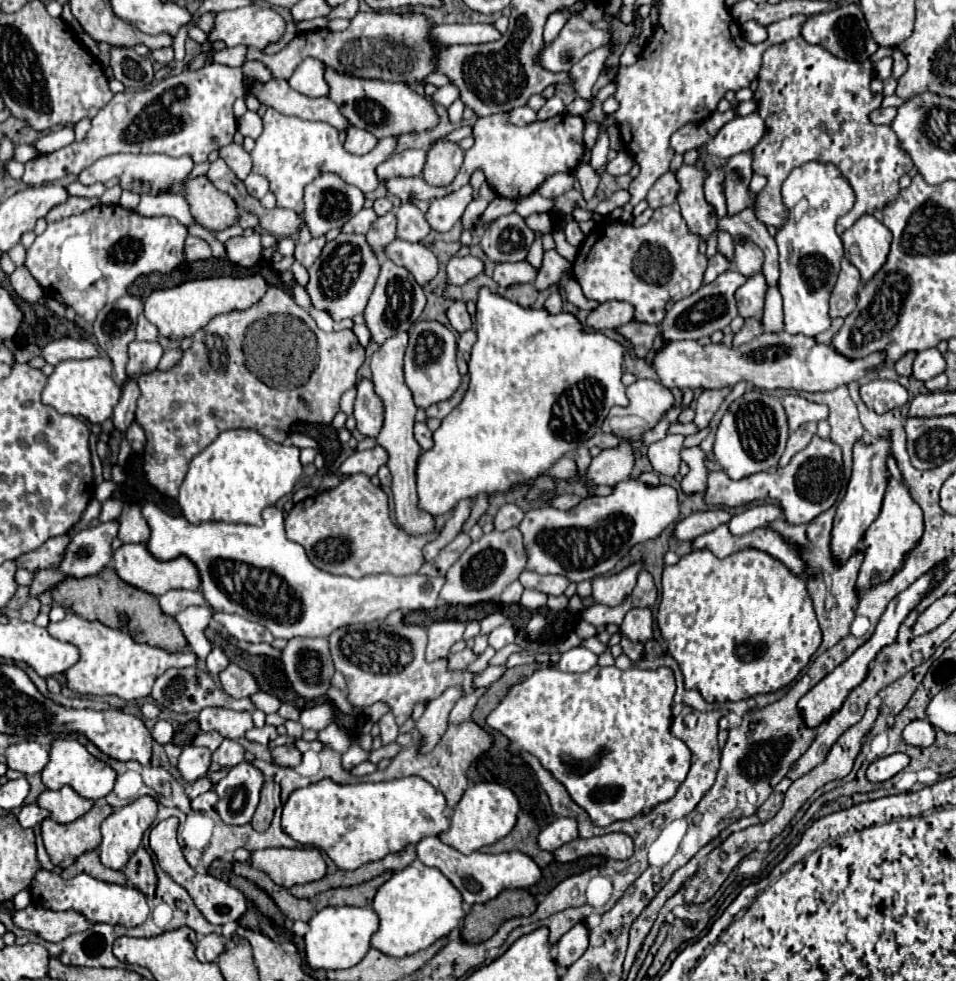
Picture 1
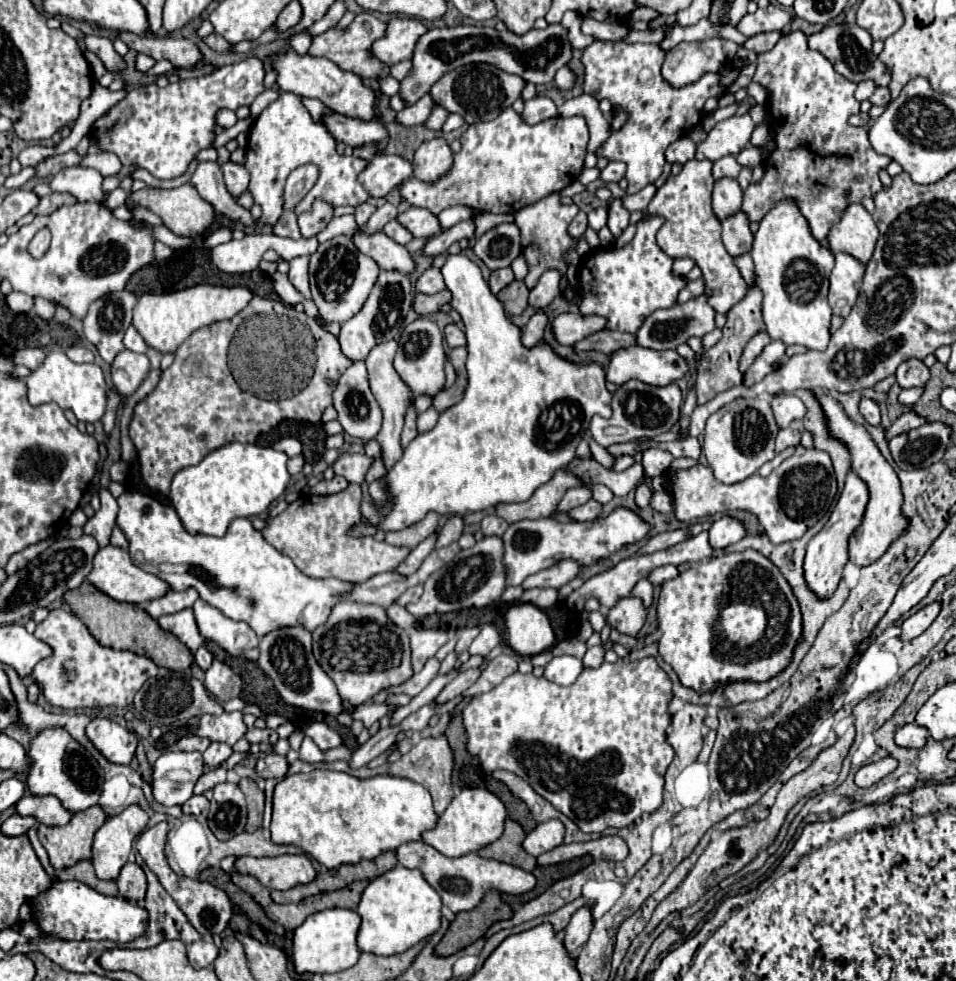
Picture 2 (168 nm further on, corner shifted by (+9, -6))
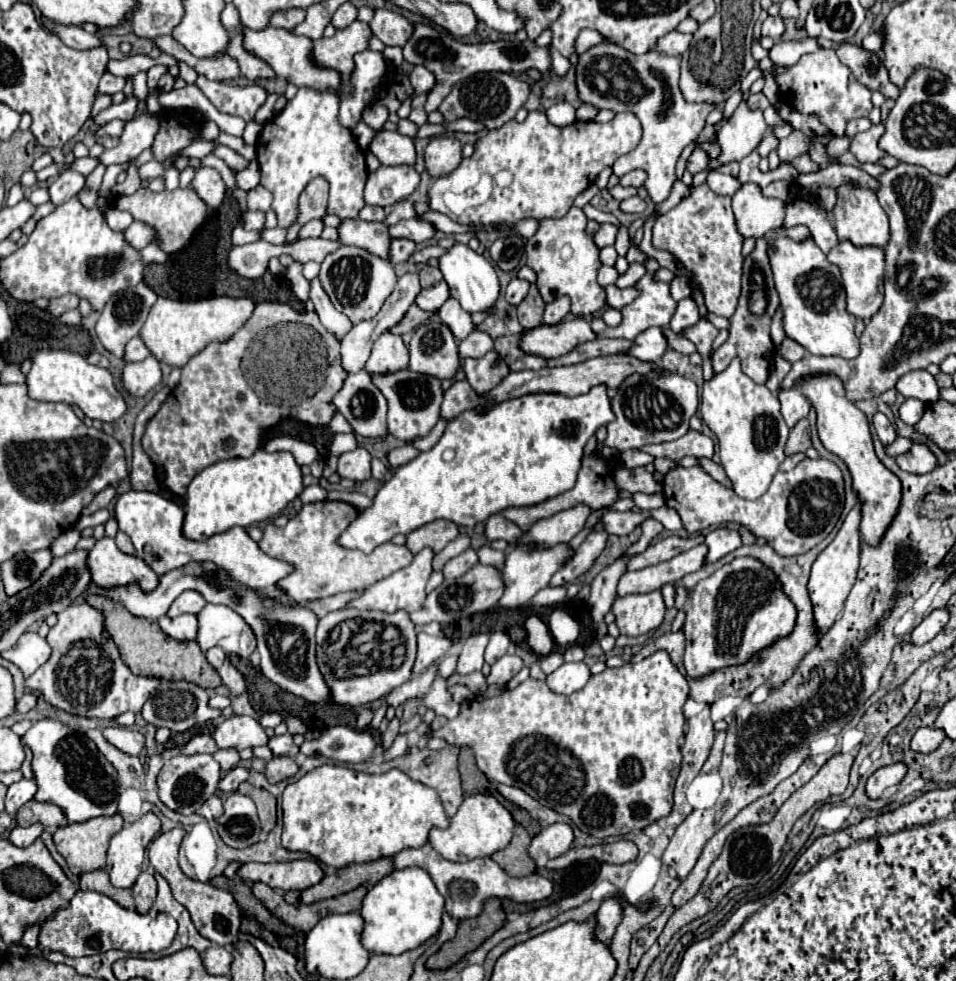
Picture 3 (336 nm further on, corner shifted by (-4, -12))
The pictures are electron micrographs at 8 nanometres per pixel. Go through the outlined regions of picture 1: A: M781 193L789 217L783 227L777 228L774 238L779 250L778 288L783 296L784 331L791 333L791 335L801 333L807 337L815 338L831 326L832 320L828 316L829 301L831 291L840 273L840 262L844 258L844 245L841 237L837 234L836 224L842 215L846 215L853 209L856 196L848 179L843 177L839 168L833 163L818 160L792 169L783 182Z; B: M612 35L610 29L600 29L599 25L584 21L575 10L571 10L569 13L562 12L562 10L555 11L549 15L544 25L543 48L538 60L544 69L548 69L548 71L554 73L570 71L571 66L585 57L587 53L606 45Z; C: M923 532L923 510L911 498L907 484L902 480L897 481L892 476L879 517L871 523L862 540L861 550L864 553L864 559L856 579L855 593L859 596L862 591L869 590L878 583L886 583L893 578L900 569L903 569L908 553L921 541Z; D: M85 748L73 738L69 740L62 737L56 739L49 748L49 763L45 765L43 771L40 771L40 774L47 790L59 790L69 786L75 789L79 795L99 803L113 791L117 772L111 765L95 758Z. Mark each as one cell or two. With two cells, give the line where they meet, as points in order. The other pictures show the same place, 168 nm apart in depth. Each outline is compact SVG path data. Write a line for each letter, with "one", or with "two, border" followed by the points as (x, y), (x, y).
A: one
B: two, border (569, 13), (566, 22), (555, 38), (549, 43), (543, 43)
C: one
D: one

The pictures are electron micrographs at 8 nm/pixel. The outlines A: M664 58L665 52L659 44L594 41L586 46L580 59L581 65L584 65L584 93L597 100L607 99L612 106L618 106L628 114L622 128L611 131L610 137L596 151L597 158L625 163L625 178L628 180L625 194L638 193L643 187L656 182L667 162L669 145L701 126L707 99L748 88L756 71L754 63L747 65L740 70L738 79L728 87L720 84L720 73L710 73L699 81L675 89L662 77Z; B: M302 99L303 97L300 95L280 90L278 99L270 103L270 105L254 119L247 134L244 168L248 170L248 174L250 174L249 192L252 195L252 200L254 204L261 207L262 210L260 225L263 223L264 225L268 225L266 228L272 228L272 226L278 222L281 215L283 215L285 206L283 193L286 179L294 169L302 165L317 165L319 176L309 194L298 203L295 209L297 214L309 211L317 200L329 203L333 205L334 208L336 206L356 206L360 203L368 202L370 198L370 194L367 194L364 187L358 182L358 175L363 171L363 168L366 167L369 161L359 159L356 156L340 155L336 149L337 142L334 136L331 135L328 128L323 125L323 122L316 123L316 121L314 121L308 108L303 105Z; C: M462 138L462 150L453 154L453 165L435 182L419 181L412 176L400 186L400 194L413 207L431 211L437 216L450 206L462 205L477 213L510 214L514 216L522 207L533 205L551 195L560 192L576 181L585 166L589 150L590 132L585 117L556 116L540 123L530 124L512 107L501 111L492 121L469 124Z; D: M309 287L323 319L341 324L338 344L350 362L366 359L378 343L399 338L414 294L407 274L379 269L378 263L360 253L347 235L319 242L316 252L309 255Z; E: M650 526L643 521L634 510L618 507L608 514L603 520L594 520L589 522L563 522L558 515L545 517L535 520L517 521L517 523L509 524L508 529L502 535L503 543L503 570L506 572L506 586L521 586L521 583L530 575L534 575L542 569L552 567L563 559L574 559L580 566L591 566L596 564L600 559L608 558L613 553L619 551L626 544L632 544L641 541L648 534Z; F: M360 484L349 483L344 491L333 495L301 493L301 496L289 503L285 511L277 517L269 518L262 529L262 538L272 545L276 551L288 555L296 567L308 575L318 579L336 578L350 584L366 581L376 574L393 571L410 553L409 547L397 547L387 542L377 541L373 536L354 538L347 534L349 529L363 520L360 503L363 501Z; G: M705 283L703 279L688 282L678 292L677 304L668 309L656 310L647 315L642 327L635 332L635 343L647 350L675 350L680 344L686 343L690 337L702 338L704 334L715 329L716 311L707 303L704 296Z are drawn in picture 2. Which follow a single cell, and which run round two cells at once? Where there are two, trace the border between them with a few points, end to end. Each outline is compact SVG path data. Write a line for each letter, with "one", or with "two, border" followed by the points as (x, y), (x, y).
A: one
B: one
C: one
D: two, border (380, 269), (363, 305), (350, 318), (340, 323)
E: one
F: one
G: two, border (703, 294), (689, 299), (676, 304)

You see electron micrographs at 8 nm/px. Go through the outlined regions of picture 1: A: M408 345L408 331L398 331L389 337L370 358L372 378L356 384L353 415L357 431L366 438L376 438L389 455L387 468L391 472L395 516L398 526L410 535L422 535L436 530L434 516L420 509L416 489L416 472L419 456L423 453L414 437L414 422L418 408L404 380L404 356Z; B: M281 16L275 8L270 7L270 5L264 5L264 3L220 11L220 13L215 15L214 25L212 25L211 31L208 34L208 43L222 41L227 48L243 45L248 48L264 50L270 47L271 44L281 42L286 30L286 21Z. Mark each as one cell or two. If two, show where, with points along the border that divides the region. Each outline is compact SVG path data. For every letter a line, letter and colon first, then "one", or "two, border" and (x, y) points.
A: two, border (371, 380), (373, 390), (382, 404), (383, 410), (383, 421), (376, 437)
B: one

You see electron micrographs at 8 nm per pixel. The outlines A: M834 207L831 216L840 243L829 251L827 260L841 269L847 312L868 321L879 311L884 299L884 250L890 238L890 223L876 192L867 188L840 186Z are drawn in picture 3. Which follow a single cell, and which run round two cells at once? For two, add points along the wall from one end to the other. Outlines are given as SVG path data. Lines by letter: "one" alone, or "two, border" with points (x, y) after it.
A: two, border (840, 242), (848, 240), (856, 245), (877, 245), (884, 249)

